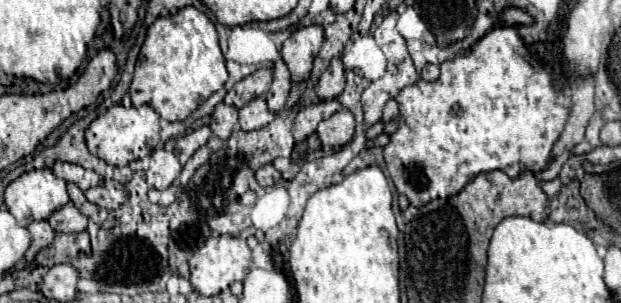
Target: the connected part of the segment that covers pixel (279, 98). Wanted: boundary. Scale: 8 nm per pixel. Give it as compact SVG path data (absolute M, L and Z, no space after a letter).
M276 60L274 62L272 76L274 76L274 80L272 80L272 86L266 92L266 102L268 102L270 112L276 114L276 112L280 112L284 108L286 98L288 98L288 92L290 92L290 86L292 86L290 70L284 64L284 60Z

